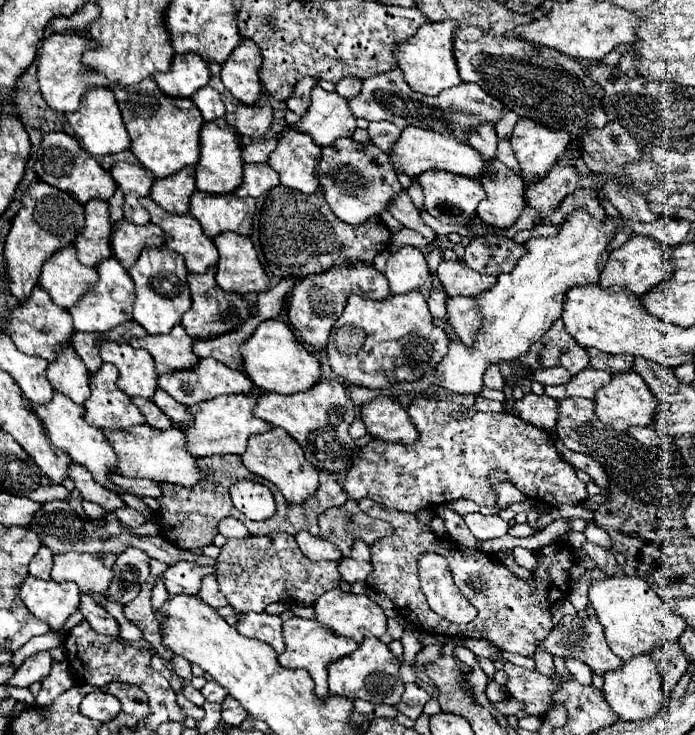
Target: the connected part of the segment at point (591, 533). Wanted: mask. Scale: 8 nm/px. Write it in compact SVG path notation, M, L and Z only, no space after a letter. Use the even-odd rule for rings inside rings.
M594 521L588 523L588 529L584 531L584 535L586 535L586 539L588 539L590 543L600 545L600 547L604 547L604 549L612 549L612 541L610 541L610 537L604 533L604 529L596 527Z

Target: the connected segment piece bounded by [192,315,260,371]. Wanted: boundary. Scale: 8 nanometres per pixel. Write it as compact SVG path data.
M254 315L244 325L240 325L240 329L234 329L232 333L226 333L224 337L214 337L212 341L194 341L192 351L198 357L212 357L212 359L218 359L220 363L224 363L232 369L242 371L242 367L240 367L242 357L240 357L238 347L254 333L254 329L258 325L260 325L260 319Z

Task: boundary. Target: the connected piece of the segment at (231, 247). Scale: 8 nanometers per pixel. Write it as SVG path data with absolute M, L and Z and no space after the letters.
M224 233L220 237L214 237L212 243L220 255L216 283L224 291L248 295L268 289L268 275L264 273L258 253L248 237L242 237L238 233Z

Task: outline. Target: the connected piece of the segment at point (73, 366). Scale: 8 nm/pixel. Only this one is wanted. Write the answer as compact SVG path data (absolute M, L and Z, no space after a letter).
M72 345L68 349L60 349L60 357L56 357L56 361L46 369L46 379L56 391L68 395L74 403L82 405L90 397L90 373Z

